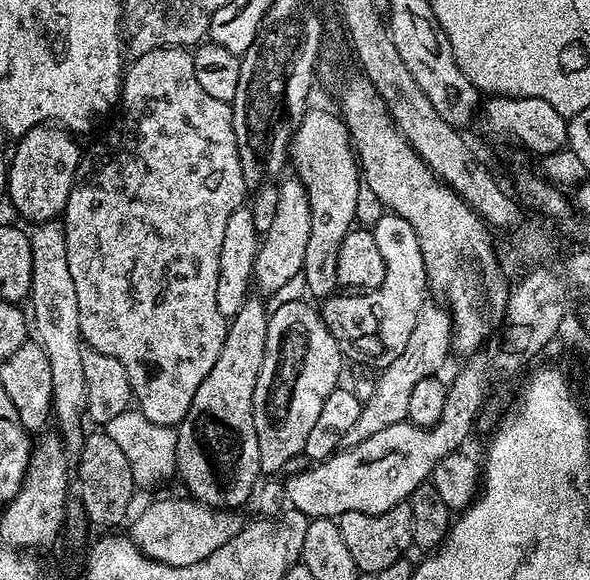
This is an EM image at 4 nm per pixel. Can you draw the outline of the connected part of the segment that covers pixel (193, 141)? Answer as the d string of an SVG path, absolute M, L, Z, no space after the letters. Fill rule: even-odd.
M154 48L134 57L126 65L117 108L118 112L120 111L119 117L112 122L111 129L88 152L86 149L80 155L75 181L69 190L69 202L61 217L61 227L68 251L70 277L73 278L74 289L77 290L80 336L86 347L101 350L101 354L109 354L109 358L117 358L117 362L125 366L125 374L129 374L138 411L143 412L151 422L169 428L177 426L185 418L197 394L197 386L201 386L209 370L213 370L227 337L228 321L217 310L221 241L225 238L225 225L229 223L233 210L244 207L243 195L249 191L249 185L241 170L237 138L233 134L231 105L217 102L217 98L205 94L201 82L197 82L197 70L193 70L193 58L187 48Z

